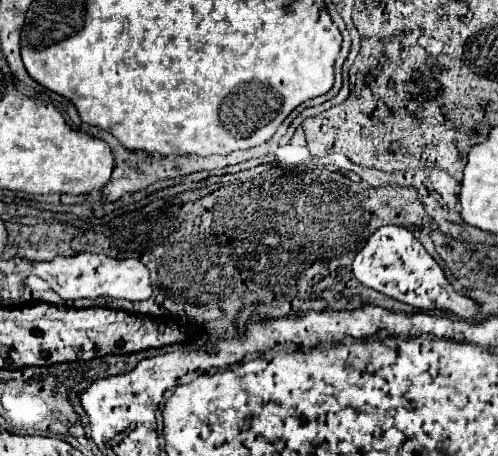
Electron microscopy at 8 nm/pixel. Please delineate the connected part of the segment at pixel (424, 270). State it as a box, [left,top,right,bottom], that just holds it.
[352,226,478,318]

